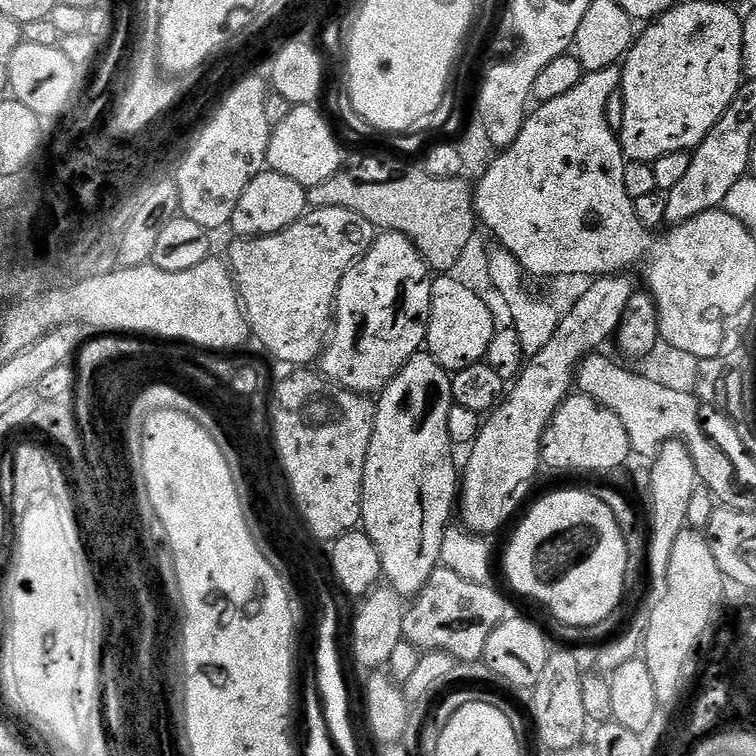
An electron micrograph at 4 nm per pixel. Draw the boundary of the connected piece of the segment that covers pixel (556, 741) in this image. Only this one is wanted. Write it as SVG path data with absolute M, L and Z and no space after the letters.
M553 651L548 657L545 668L542 670L542 678L530 689L532 696L532 720L536 723L536 736L544 748L549 748L552 754L570 750L585 743L590 732L590 721L582 702L582 682L584 676L580 672L580 664L568 652Z

